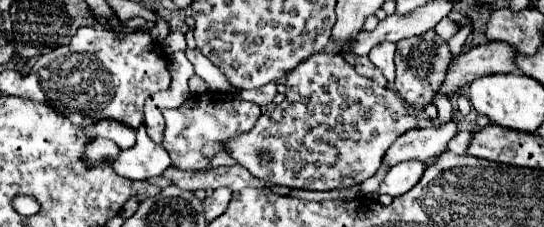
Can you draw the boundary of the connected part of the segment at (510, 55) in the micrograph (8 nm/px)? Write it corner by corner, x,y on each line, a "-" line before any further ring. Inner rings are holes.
490,41
478,47
472,47
466,53
460,53
452,63
450,71
446,75
444,87
440,87
438,93
446,93
452,97
460,91
460,87
472,83
474,79
482,75
494,75
494,73
520,73
516,59
522,53
518,53
512,45
502,41

